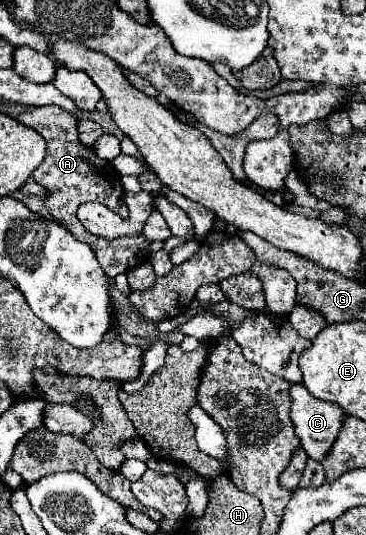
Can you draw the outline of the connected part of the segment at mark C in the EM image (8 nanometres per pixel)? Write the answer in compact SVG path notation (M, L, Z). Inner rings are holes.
M293 385L291 387L291 421L295 425L295 433L301 441L301 447L307 451L307 455L315 461L323 461L331 449L331 445L335 443L343 419L345 419L345 411L329 401L321 401L311 397L311 393L303 387L303 385Z

